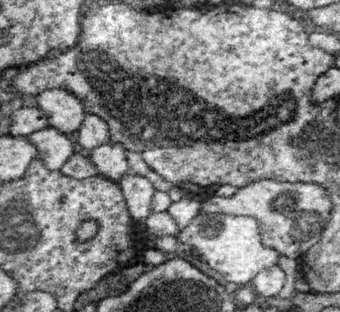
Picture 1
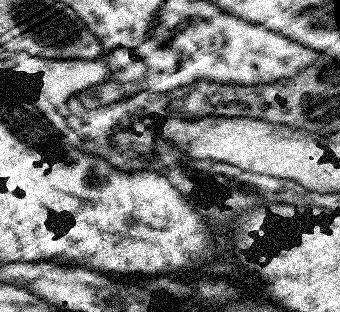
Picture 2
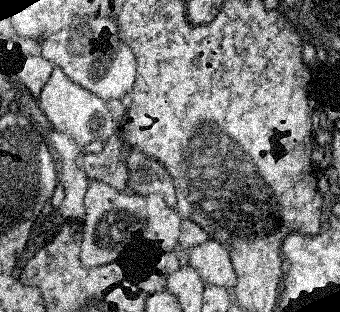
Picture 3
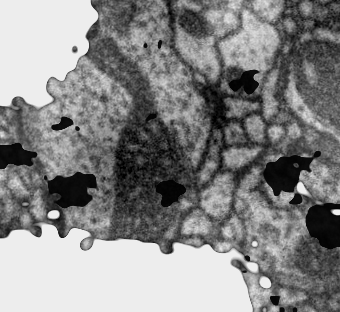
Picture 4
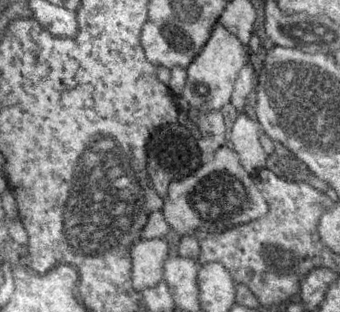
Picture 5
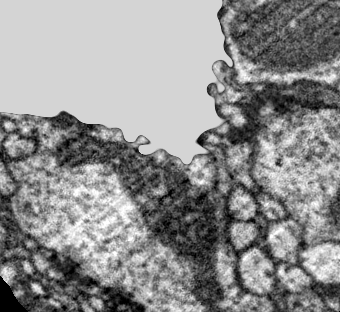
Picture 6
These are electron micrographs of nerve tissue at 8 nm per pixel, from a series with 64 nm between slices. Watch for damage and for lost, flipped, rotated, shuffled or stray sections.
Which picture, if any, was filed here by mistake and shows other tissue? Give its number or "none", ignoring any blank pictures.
2

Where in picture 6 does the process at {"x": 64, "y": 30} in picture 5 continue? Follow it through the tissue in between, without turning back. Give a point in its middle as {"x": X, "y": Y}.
{"x": 16, "y": 147}

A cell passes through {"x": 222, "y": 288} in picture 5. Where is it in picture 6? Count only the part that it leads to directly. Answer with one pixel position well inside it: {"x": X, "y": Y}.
{"x": 328, "y": 263}

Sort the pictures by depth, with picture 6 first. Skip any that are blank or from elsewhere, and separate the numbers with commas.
6, 1, 4, 3, 5

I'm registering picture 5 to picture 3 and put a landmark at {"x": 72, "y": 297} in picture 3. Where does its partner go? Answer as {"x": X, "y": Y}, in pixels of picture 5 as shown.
{"x": 287, "y": 239}

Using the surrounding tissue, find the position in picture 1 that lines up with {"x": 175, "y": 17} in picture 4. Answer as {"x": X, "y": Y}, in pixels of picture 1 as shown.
{"x": 291, "y": 189}

